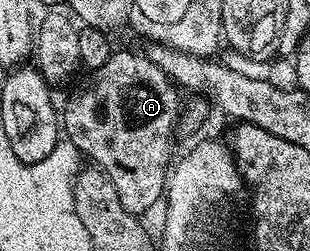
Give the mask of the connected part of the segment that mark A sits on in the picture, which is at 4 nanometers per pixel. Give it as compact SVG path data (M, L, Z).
M116 50L101 65L101 69L90 72L86 76L87 84L80 91L71 95L67 108L61 111L61 127L66 138L73 141L80 156L94 161L113 181L117 188L117 197L121 205L133 216L143 217L143 214L164 198L169 178L169 168L172 166L171 146L175 143L175 127L181 123L181 103L179 107L180 88L172 83L171 78L153 61L149 61L146 54L135 51Z

